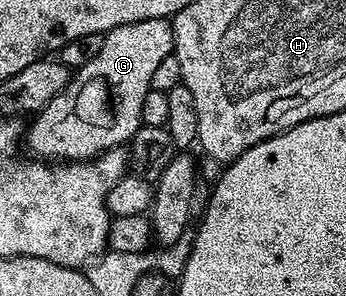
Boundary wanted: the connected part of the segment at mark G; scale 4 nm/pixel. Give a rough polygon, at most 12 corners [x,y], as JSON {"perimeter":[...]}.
{"perimeter":[[169,19],[104,32],[23,135],[42,161],[128,144]]}

